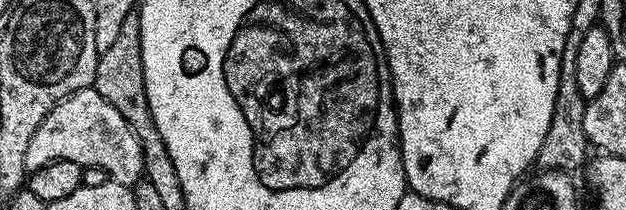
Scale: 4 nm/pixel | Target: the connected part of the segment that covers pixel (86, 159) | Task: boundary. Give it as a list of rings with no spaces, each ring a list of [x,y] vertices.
[[[94,86],[86,87],[80,91],[74,91],[69,97],[60,101],[52,111],[37,125],[37,133],[33,133],[33,141],[29,141],[29,150],[25,152],[25,165],[28,172],[41,169],[43,165],[49,165],[53,161],[77,161],[85,169],[96,167],[99,171],[108,171],[110,182],[120,183],[126,187],[134,188],[135,184],[144,178],[143,158],[141,157],[141,145],[129,129],[125,117],[97,93]]]

